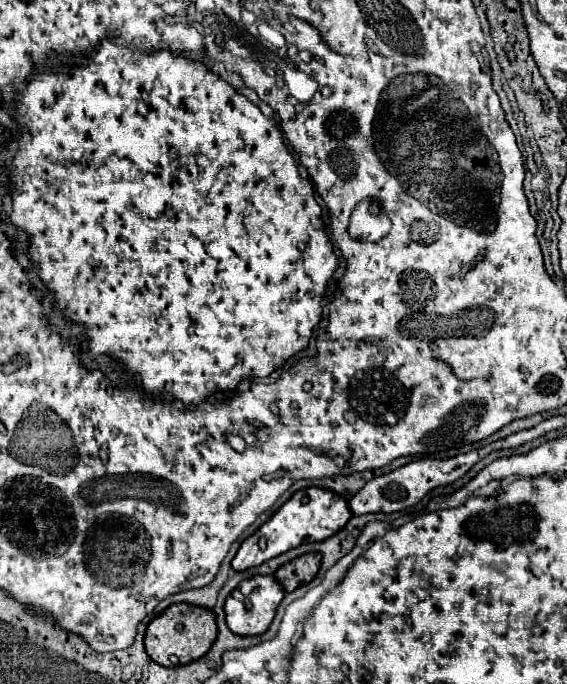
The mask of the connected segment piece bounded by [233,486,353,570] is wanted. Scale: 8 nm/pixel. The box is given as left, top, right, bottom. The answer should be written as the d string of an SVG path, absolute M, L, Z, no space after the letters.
M309 486L299 492L295 492L255 534L251 534L239 548L237 556L233 558L235 570L247 570L251 566L259 566L265 560L271 560L289 548L295 548L303 542L321 542L335 532L339 532L351 518L351 508L347 506L347 500L327 488Z

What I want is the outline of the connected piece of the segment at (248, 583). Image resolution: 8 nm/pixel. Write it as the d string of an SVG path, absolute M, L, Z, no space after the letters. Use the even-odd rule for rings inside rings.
M259 574L243 580L239 584L239 592L243 594L243 600L229 596L225 602L227 626L239 636L263 634L283 600L283 588L277 584L275 576ZM245 602L249 602L249 606L245 606Z

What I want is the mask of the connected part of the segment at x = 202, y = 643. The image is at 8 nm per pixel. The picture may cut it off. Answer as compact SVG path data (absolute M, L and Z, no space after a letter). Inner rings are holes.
M171 604L147 626L145 650L161 666L181 666L205 656L213 646L215 638L217 638L217 622L213 610L191 604ZM179 624L183 624L181 632L177 630Z

